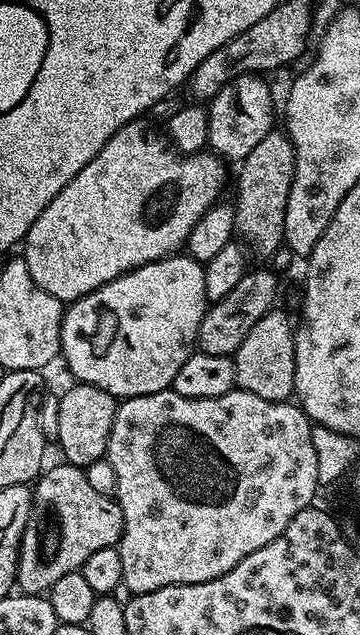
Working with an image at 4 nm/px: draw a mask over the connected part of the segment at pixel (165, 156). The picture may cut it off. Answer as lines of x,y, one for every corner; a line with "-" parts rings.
137,118
119,128
108,139
106,146
102,146
100,153
94,158
90,158
90,162
86,162
86,166
82,166
82,170
78,170
76,177
50,202
50,206
46,206
46,210
42,210
42,214
38,214
38,218
34,218
34,226
30,226
30,230
24,235
22,241
22,249
24,248
22,258
30,270
30,278
34,278
36,285
42,290
46,290
46,294
50,294
62,302
71,302
98,290
103,284
122,274
133,272
135,268
153,264
155,260
163,260
166,256
179,253
187,245
190,230
194,230
198,218
202,218
202,214
206,214
206,210
210,210
210,206
214,206
223,197
220,195
224,192
225,161
208,150
181,154
173,148
167,135
161,129
159,132
155,127
159,128
147,119

